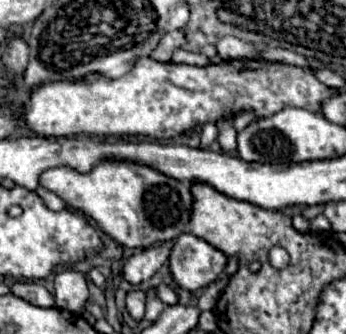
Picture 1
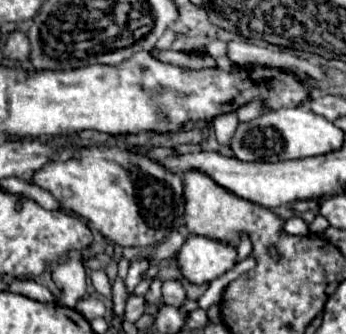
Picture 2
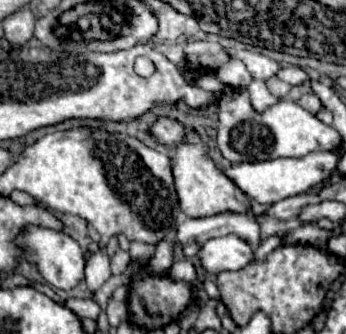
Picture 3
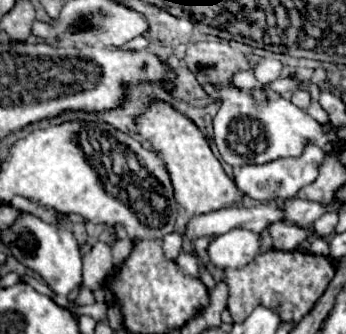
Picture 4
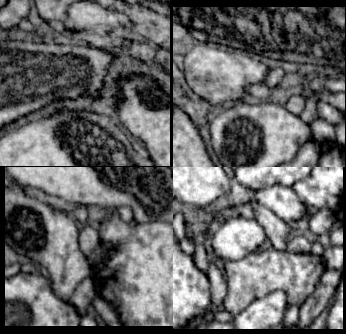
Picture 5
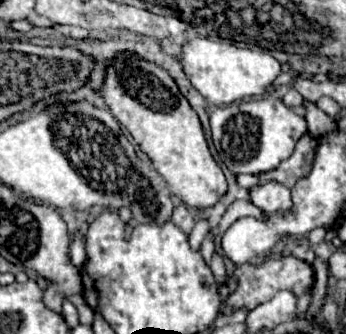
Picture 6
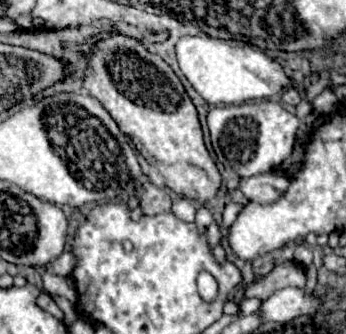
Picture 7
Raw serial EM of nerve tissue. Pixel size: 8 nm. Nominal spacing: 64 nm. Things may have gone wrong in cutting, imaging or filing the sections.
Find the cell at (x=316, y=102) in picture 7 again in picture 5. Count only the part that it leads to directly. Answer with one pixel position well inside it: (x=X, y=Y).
(x=327, y=112)

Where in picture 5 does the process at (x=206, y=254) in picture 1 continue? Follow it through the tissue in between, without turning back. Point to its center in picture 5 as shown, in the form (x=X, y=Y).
(x=238, y=237)

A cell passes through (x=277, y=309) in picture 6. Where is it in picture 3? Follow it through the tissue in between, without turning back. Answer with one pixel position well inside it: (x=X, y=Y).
(x=258, y=333)

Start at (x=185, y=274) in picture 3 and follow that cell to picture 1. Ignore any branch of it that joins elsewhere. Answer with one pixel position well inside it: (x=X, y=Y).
(x=169, y=297)

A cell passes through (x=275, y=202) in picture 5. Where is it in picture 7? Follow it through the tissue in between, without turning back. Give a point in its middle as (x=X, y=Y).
(x=266, y=188)

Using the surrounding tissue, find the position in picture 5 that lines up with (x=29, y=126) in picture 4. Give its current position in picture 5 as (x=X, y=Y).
(x=25, y=125)

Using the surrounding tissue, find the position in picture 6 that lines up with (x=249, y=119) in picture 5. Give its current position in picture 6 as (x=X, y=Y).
(x=251, y=113)

